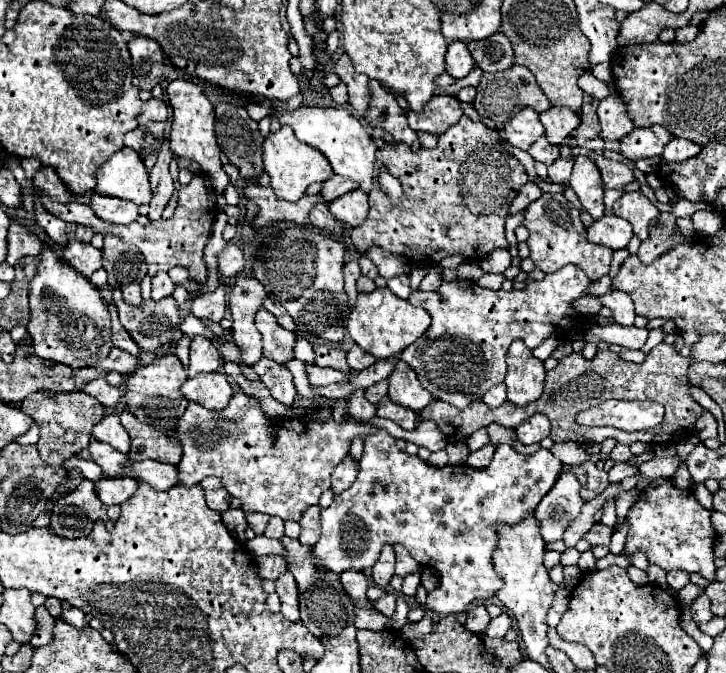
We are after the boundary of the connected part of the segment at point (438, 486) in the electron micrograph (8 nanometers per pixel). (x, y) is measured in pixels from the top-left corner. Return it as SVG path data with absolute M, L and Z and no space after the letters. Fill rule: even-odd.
M376 430L376 436L364 440L364 454L360 458L360 472L356 482L342 494L334 496L334 502L322 510L322 536L314 546L314 558L318 566L330 572L342 574L344 570L364 570L374 566L384 544L402 544L410 556L422 564L436 568L440 584L428 594L426 606L442 616L464 612L470 602L490 598L504 584L492 566L492 552L496 550L496 524L516 524L534 512L540 496L552 488L556 476L560 476L562 462L552 456L550 450L540 448L532 456L518 454L512 446L500 444L490 466L476 470L470 466L428 466L418 456L410 456L398 450L396 440L386 430Z

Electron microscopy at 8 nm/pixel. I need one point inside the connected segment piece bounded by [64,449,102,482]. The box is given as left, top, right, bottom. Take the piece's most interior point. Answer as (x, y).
(91, 470)

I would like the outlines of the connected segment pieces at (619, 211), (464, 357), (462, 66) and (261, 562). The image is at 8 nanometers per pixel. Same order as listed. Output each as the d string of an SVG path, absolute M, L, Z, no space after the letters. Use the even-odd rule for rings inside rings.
M634 190L634 192L624 192L612 206L614 216L620 216L624 220L628 220L632 224L634 236L638 236L640 240L648 238L648 230L650 230L650 222L654 218L658 218L658 208L642 194L642 190Z
M564 266L558 272L546 274L546 278L540 282L528 282L524 290L510 290L510 292L496 290L494 292L488 288L480 288L476 282L444 282L434 292L414 290L408 302L412 306L424 308L432 316L432 324L424 332L422 338L406 346L406 352L402 352L400 358L406 360L414 368L420 384L428 392L432 392L436 400L444 400L448 404L454 404L456 408L466 408L474 400L482 398L492 386L504 382L504 356L516 338L520 338L530 350L534 350L558 330L564 334L582 330L584 318L572 308L572 302L580 298L582 294L586 294L588 284L590 280L580 268Z
M452 42L446 52L446 72L452 78L464 78L466 74L470 74L472 68L474 68L474 60L472 60L472 54L468 52L466 44Z
M260 556L254 564L260 580L276 580L286 572L286 560L282 556Z

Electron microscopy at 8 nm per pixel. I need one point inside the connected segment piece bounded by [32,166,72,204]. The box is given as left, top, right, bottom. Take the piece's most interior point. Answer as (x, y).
(46, 179)

